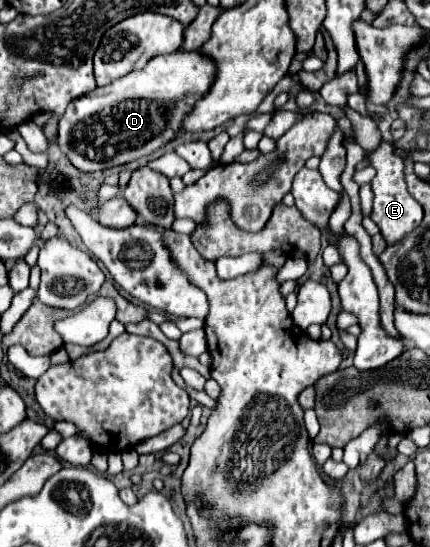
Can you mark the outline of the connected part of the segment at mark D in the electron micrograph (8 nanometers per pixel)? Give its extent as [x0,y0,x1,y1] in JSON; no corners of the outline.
[58,50,216,172]

